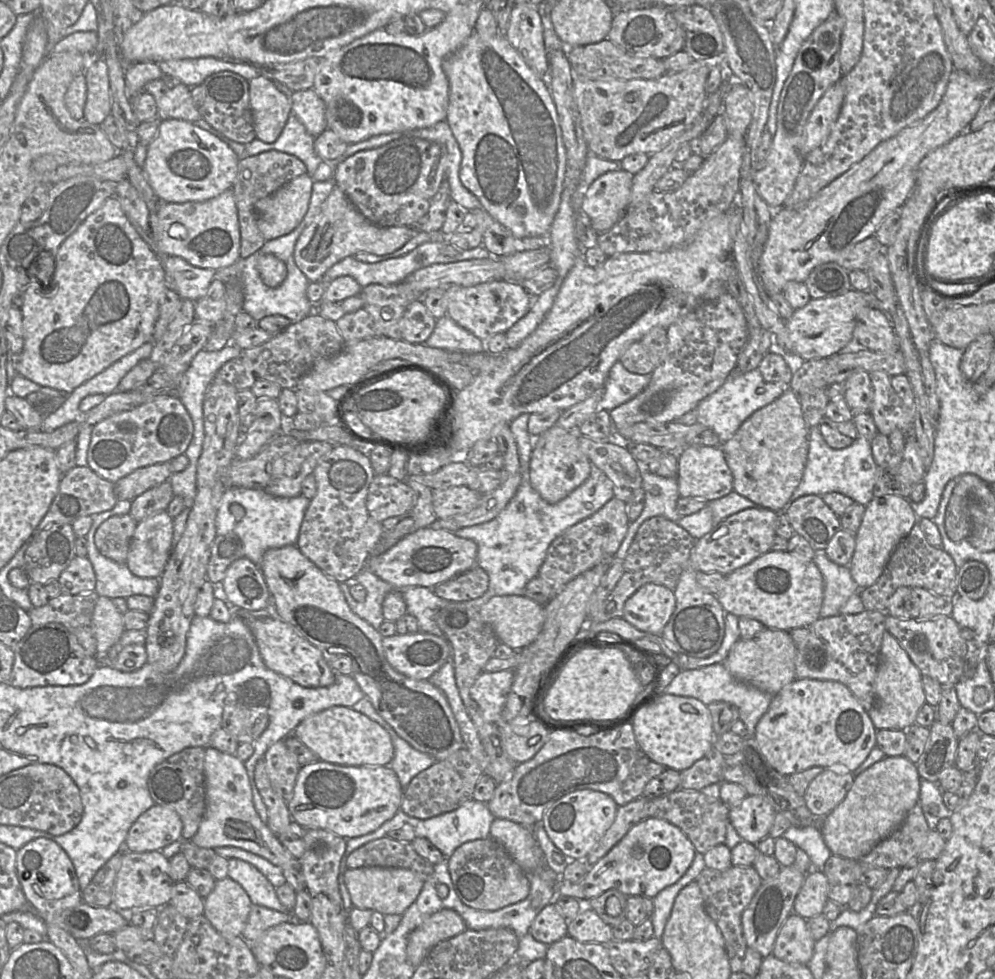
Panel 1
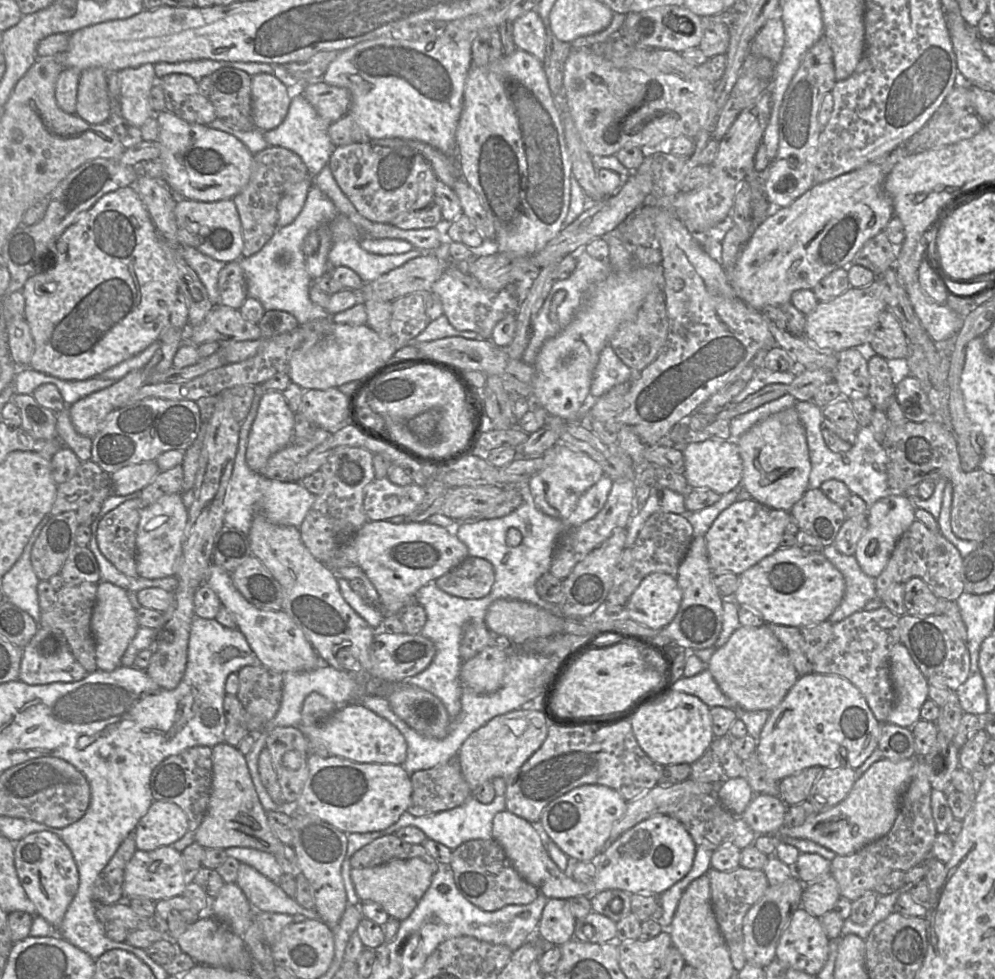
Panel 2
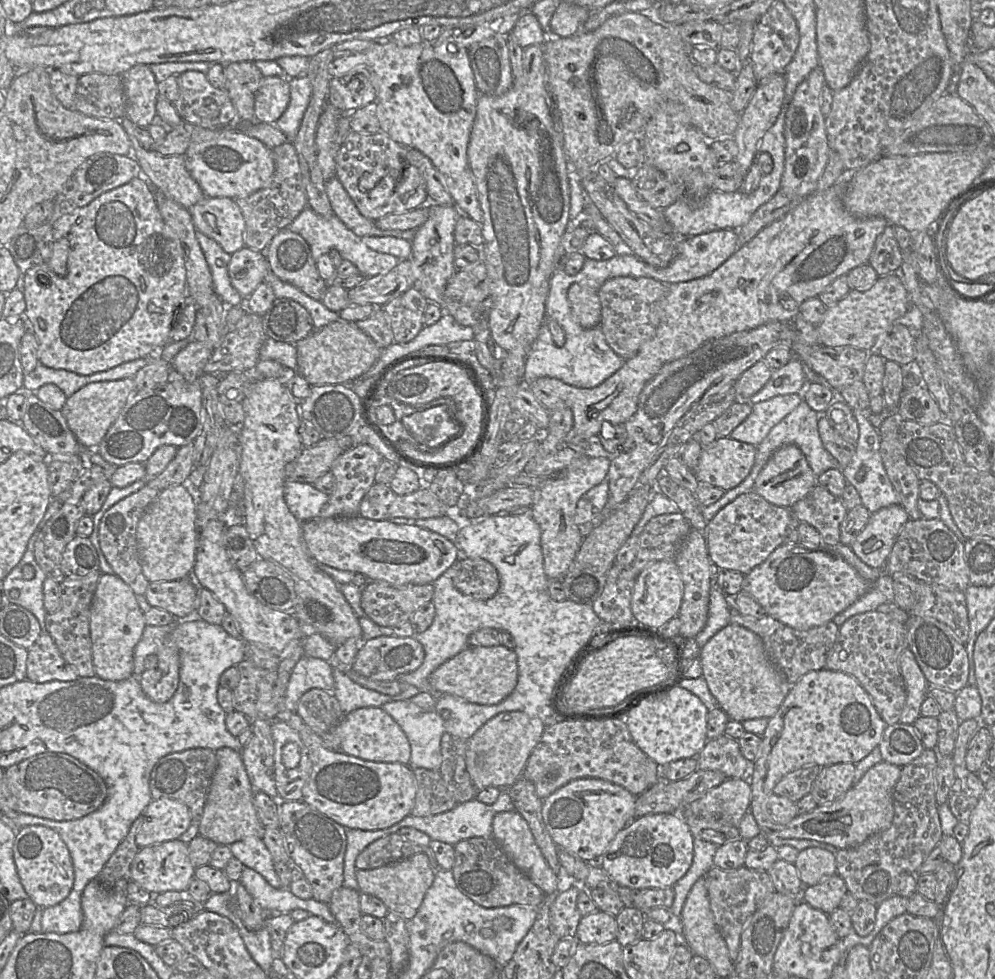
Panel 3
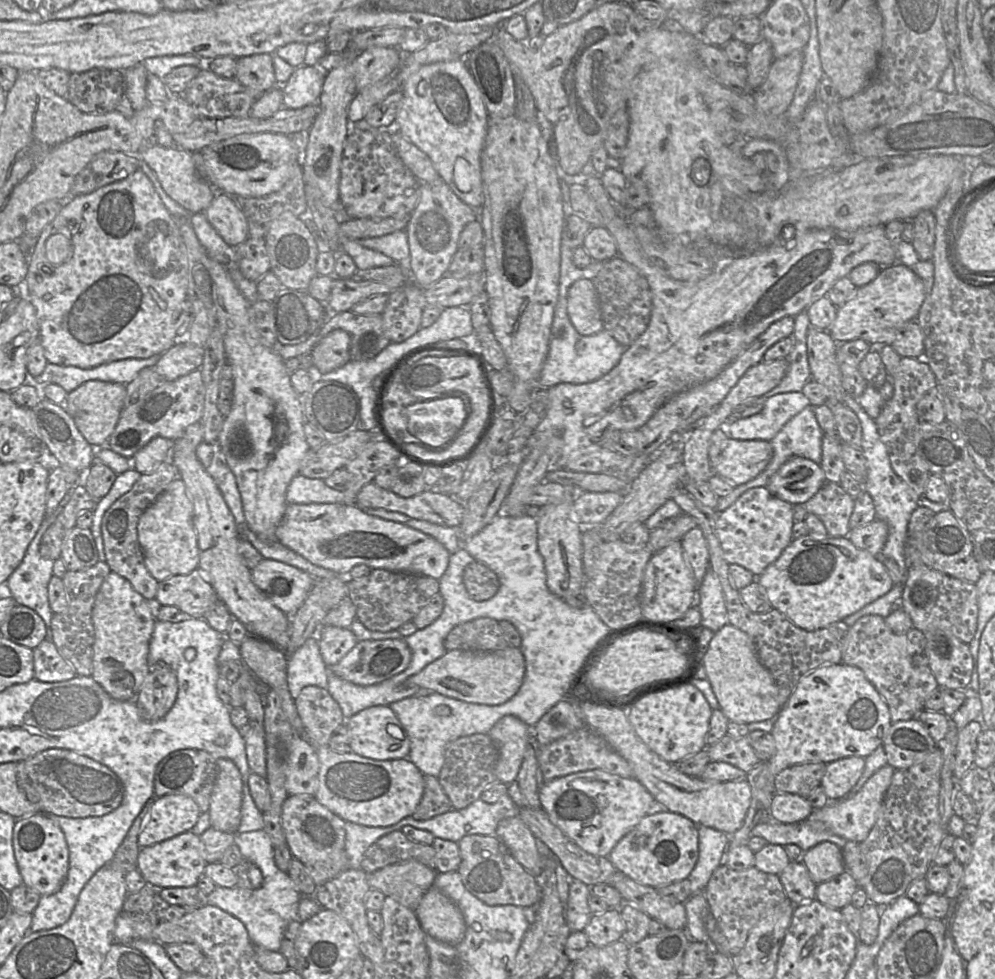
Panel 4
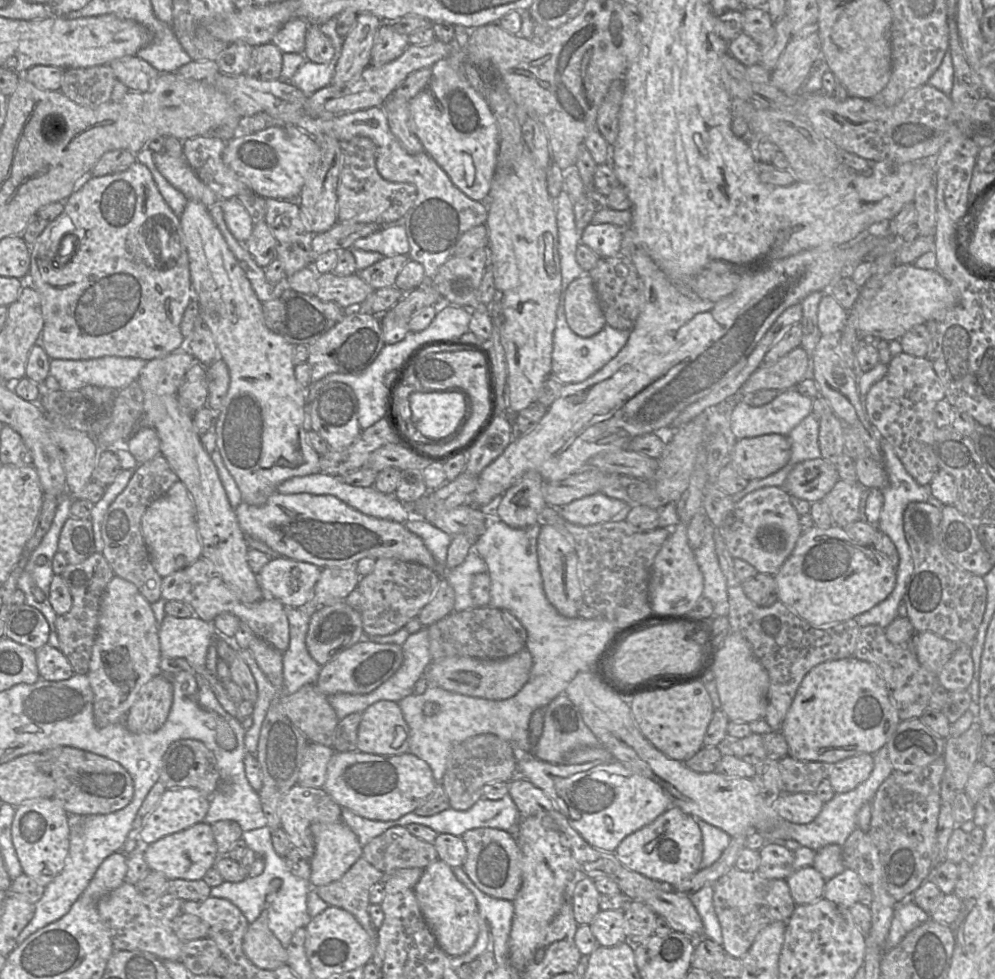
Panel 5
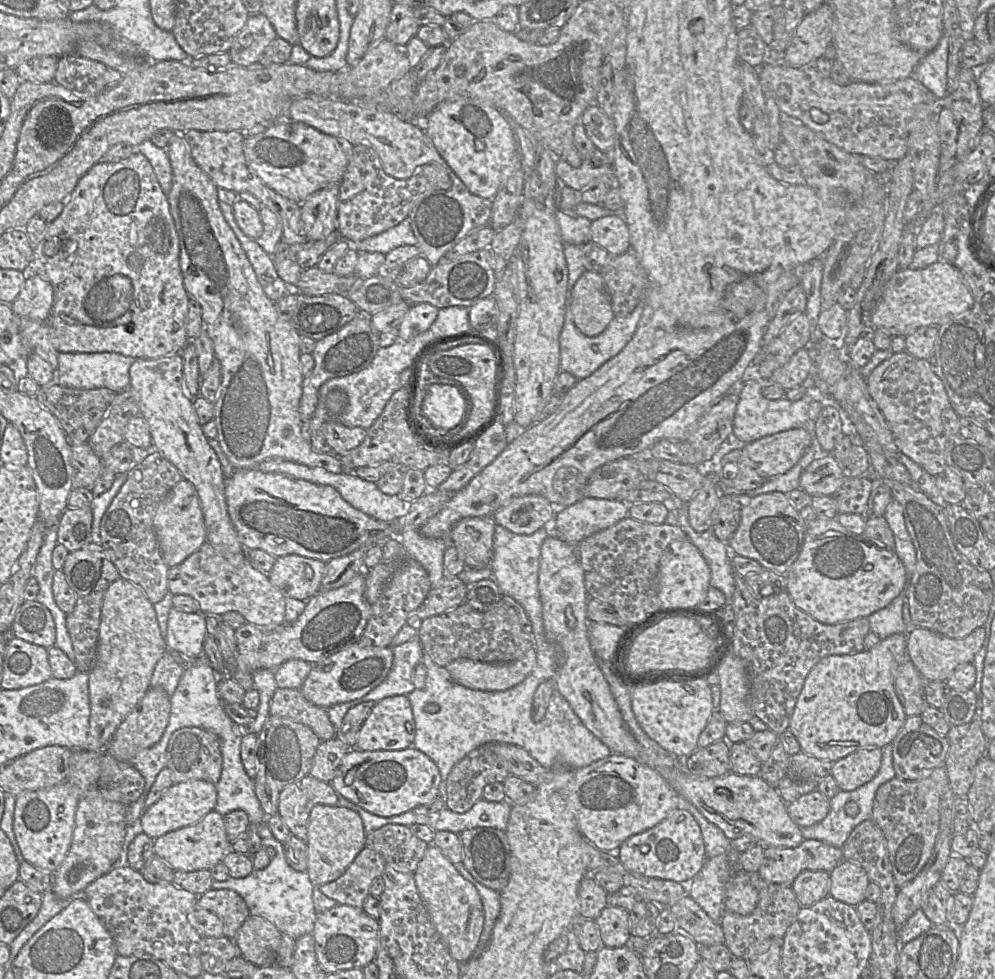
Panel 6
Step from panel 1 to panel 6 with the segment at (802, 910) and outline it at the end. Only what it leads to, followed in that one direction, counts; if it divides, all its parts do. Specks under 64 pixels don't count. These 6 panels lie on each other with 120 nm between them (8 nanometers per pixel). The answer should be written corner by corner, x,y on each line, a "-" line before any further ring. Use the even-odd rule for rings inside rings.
843,860
829,874
830,896
854,907
866,900
871,881
861,865

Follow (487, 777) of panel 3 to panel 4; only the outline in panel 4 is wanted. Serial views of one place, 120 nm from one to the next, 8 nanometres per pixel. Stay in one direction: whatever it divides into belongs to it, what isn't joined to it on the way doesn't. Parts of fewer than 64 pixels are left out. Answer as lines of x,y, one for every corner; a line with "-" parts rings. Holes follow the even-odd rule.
506,715
496,722
488,735
498,748
497,781
510,784
521,768
526,748
531,742
532,728
518,717

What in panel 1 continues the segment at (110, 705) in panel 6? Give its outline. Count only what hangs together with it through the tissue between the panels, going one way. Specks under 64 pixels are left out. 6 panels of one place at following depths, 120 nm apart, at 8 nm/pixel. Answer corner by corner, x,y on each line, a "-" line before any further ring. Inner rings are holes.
99,596
93,612
93,630
96,638
96,658
103,664
109,649
125,631
123,614
108,597

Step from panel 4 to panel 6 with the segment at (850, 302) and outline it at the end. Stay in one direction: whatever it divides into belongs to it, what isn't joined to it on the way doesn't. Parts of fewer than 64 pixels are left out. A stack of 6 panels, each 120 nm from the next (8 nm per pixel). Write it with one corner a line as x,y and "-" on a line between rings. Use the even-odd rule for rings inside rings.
939,260
922,269
899,269
886,284
880,300
871,315
870,322
875,329
882,329
891,336
906,337
921,327
939,327
969,311
974,304
973,296
960,271
953,265

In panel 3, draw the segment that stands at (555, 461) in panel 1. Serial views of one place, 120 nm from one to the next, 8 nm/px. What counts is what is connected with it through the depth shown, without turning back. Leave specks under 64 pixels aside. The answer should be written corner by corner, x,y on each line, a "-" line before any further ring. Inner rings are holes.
582,455
555,480
536,489
532,517
541,530
544,570
549,579
562,579
570,569
585,537
583,528
575,522
578,501
594,486
607,480
609,468
607,455

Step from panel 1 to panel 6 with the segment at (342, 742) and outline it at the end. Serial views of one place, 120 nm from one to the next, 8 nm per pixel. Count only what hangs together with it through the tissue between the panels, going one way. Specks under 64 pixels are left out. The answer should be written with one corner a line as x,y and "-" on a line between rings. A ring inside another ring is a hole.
408,695
378,701
364,721
355,748
394,751
413,746
415,722

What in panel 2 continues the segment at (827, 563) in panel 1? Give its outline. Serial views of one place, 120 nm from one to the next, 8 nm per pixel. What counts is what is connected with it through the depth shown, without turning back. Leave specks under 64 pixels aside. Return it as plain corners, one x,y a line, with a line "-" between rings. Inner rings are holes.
833,545
824,547
821,553
840,571
846,584
840,605
828,618
835,624
863,610
870,600
877,598
875,578
861,570
854,555
841,554

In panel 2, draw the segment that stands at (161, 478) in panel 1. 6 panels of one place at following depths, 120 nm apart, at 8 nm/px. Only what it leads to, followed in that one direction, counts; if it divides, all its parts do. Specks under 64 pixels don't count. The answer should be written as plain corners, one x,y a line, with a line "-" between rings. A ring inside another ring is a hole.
145,461
120,468
111,475
113,493
128,495
145,488
160,472
156,461

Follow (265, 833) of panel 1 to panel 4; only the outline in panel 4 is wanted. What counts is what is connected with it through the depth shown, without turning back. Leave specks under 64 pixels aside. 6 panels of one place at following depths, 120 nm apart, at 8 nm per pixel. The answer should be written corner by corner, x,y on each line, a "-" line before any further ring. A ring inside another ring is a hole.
227,758
216,760
217,774
210,795
209,817
211,826
219,831
227,833
239,833
237,829
241,820
242,803
242,779
235,763

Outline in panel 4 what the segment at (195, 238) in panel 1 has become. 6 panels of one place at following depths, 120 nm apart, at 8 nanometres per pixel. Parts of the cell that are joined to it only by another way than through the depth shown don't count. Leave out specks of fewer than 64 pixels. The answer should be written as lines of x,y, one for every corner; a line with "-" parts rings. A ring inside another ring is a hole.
216,192
211,204
203,211
209,223
231,247
242,244
248,236
248,222
233,196

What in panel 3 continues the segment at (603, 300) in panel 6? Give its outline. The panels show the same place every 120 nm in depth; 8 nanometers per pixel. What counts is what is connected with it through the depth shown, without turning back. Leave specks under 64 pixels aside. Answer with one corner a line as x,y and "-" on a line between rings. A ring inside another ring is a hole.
573,283
567,292
573,319
582,328
590,329
601,324
601,302
596,291

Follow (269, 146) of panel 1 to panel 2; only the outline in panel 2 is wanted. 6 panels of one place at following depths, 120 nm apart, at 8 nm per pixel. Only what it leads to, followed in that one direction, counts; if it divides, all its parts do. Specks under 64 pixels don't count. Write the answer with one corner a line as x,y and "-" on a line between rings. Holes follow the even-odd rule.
293,91
291,104
284,121
275,129
263,132
268,146
279,146
296,153
307,166
310,177
315,178
328,164
336,148
332,143
328,128
332,123
322,118
301,92

